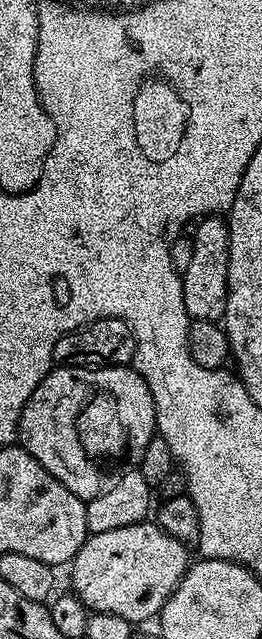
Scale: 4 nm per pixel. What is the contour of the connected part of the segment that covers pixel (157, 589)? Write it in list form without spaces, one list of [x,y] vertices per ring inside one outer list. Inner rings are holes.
[[[139,521],[130,527],[91,534],[70,562],[71,592],[93,613],[122,615],[133,623],[157,616],[184,578],[190,564],[189,546],[166,535],[160,526]]]

